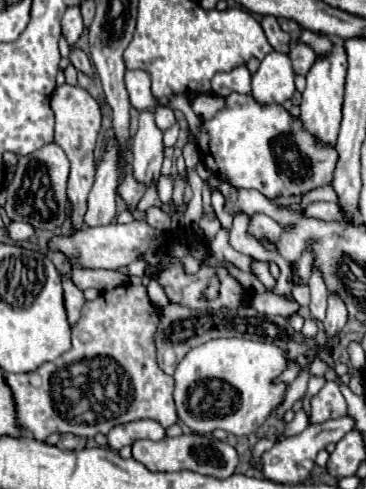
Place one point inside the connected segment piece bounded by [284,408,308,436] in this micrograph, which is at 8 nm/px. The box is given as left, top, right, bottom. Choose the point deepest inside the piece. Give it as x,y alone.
300,421

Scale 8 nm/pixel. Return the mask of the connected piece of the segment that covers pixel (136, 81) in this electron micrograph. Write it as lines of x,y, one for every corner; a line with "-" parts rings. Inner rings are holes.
126,70
124,84
130,96
130,104
136,110
144,110
156,106
156,100
150,92
150,76
144,70

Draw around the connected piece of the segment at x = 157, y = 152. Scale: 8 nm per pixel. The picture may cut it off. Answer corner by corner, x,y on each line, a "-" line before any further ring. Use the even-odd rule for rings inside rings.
142,112
132,144
132,176
146,188
154,186
160,178
160,166
164,160
162,148
162,130
154,124
154,114

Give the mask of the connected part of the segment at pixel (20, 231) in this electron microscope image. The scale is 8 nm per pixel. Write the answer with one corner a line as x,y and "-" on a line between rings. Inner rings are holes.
10,222
8,234
10,234
12,240
22,242
22,240
28,240
34,234
34,226
32,224
26,224
26,222

